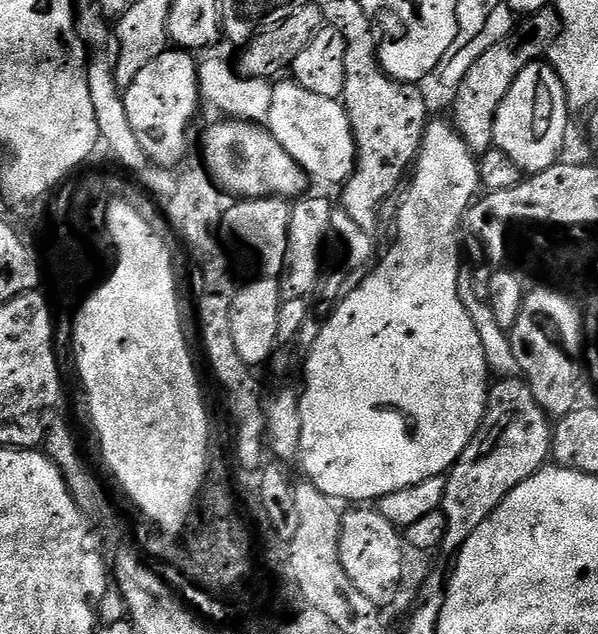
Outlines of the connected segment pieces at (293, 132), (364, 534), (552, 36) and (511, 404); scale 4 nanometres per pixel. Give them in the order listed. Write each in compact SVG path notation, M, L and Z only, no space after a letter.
M284 79L272 90L272 106L266 121L268 131L313 181L325 180L328 184L343 185L355 172L358 163L356 133L352 130L347 110L340 100L322 98L322 94L306 90L295 79Z
M356 506L353 512L350 510L344 512L344 521L340 531L340 557L342 566L346 574L350 574L350 582L370 598L370 602L387 606L392 599L400 592L400 583L404 580L404 552L406 553L406 544L402 539L401 533L382 514L372 506Z
M555 7L525 15L508 37L490 47L467 71L466 78L454 92L457 100L455 123L473 153L483 154L493 147L496 106L506 98L506 94L510 94L510 86L514 86L518 74L522 74L528 64L543 61L547 57L544 55L555 49L561 27L560 14Z
M504 378L491 385L484 420L466 450L447 473L442 511L448 519L443 551L459 552L461 546L490 518L492 511L526 478L549 463L553 425L550 417L534 398L527 383L520 378Z

